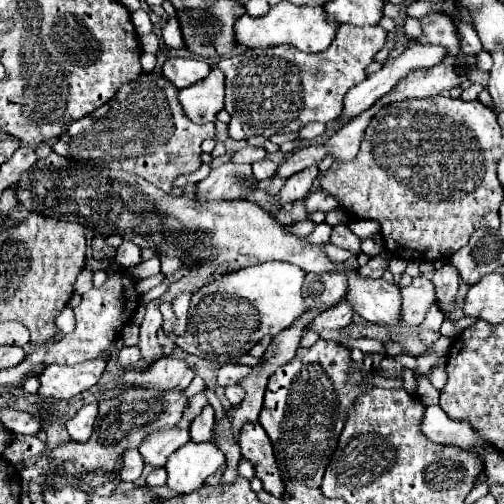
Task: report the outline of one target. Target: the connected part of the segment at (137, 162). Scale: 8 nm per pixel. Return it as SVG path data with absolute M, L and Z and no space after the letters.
M142 73L134 83L126 83L126 87L120 87L118 95L110 99L110 103L104 103L90 115L86 115L80 121L74 121L68 131L52 145L52 151L74 161L94 161L98 167L108 167L108 169L122 169L134 175L144 177L146 181L154 183L156 187L164 189L166 193L172 191L172 183L178 175L194 173L200 169L200 145L204 139L210 139L214 135L214 125L196 125L190 119L186 119L182 107L178 105L176 99L178 89L164 79L162 75L154 73Z

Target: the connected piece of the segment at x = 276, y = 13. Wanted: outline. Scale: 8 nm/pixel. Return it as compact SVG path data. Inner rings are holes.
M280 1L276 7L268 11L268 15L254 19L250 15L242 15L234 23L234 35L236 43L250 47L250 49L260 49L260 47L276 47L276 45L292 45L304 53L318 53L324 51L336 35L338 25L328 23L326 13L322 7L296 7L294 3Z

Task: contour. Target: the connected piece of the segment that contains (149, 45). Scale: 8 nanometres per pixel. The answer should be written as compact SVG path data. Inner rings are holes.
M148 33L148 35L140 37L138 41L140 41L142 51L146 51L146 53L156 53L158 51L158 37L154 33Z

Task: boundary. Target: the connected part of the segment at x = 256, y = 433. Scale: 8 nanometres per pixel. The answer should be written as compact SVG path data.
M244 423L238 443L240 443L242 457L254 465L256 477L262 481L264 491L272 493L274 497L282 497L284 483L278 475L278 465L274 459L272 443L270 443L266 431L262 429L262 425L260 423Z

